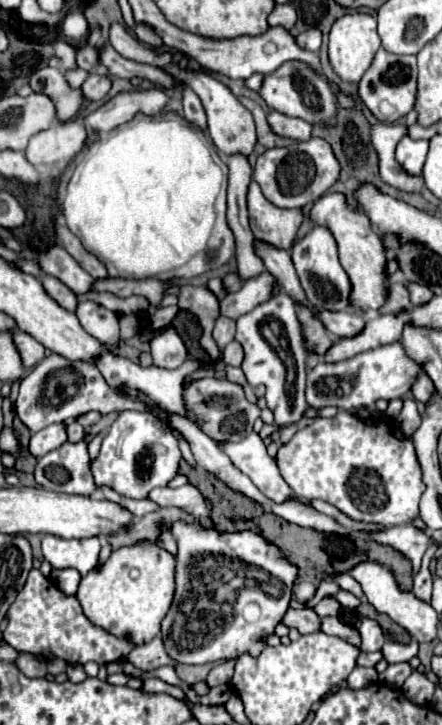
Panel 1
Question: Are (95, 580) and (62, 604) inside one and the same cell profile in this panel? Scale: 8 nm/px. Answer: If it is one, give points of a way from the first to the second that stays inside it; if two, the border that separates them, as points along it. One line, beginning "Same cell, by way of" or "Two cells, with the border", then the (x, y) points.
Two cells, with the border (77, 594), (84, 615), (94, 625), (98, 625), (98, 627), (102, 627), (102, 629), (118, 637), (128, 635), (128, 637), (132, 638), (135, 646)

